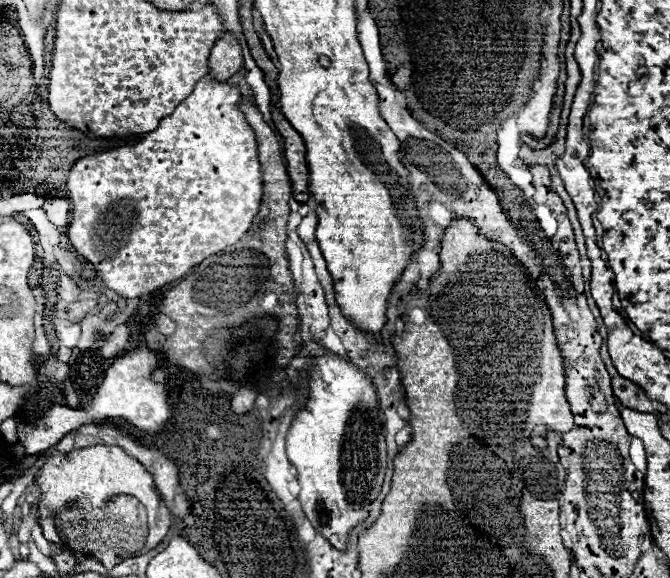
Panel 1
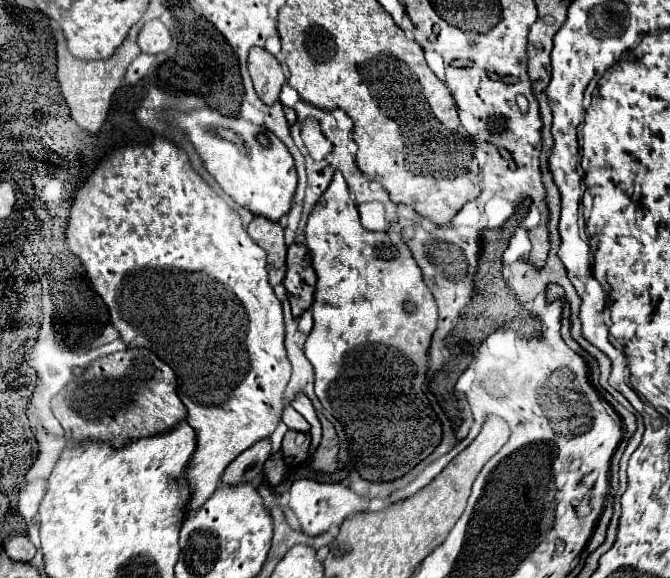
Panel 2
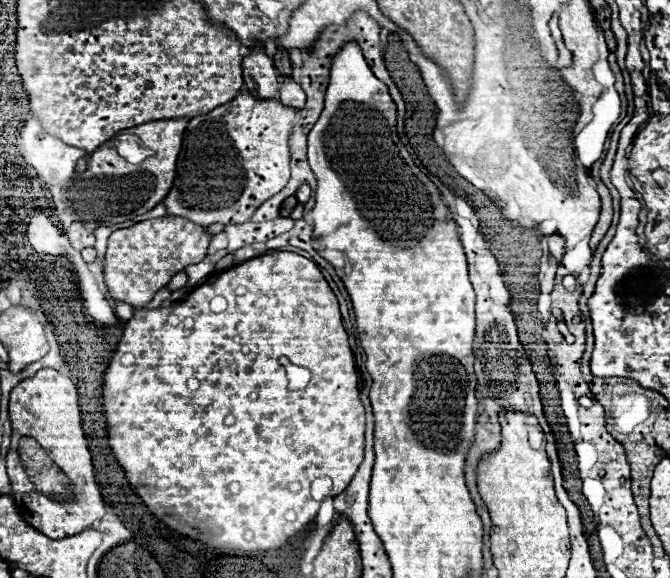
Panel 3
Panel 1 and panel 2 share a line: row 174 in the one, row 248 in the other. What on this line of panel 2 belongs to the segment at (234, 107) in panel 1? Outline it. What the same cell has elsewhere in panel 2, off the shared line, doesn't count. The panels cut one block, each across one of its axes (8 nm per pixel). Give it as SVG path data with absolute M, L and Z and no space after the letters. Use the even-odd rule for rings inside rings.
M106 122L102 130L96 132L98 138L116 138L112 150L100 160L100 164L92 170L92 174L86 178L84 184L74 192L74 200L70 206L70 216L66 224L66 244L74 256L78 256L86 278L92 282L94 290L102 296L102 300L108 306L110 322L120 332L120 338L128 348L148 348L152 350L160 360L164 360L178 378L178 384L182 386L182 392L178 392L180 400L188 408L186 422L196 430L196 450L184 470L184 476L190 486L190 502L188 502L188 514L196 512L220 486L220 476L224 468L246 448L250 448L254 442L268 438L276 426L282 420L284 410L284 390L290 380L290 362L284 350L284 320L282 320L282 304L276 298L274 290L268 284L268 270L266 270L266 252L248 236L248 232L242 226L240 214L232 210L208 184L206 180L190 166L190 160L186 152L176 146L166 136L154 136L148 144L142 140L134 140L132 136L126 136L126 126Z

